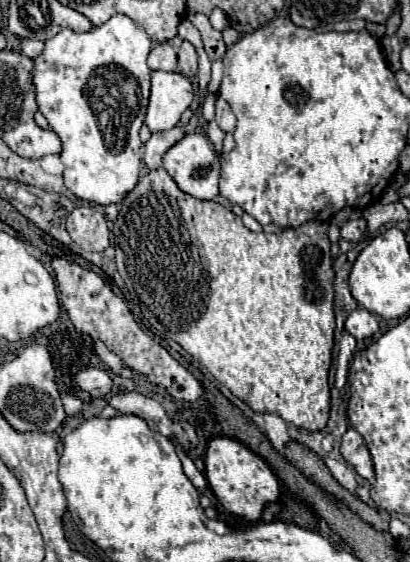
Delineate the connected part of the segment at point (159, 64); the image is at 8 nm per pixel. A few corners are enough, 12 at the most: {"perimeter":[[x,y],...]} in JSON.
{"perimeter":[[169,42],[155,44],[151,70],[177,70],[177,54]]}

